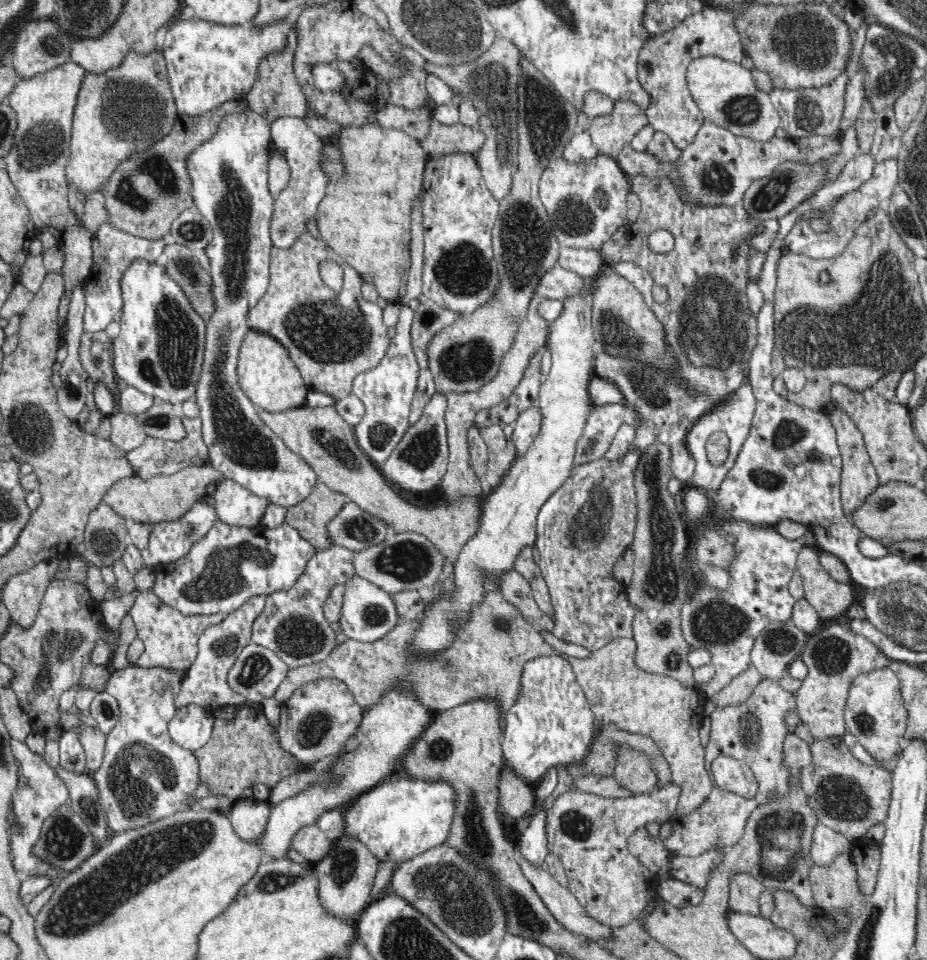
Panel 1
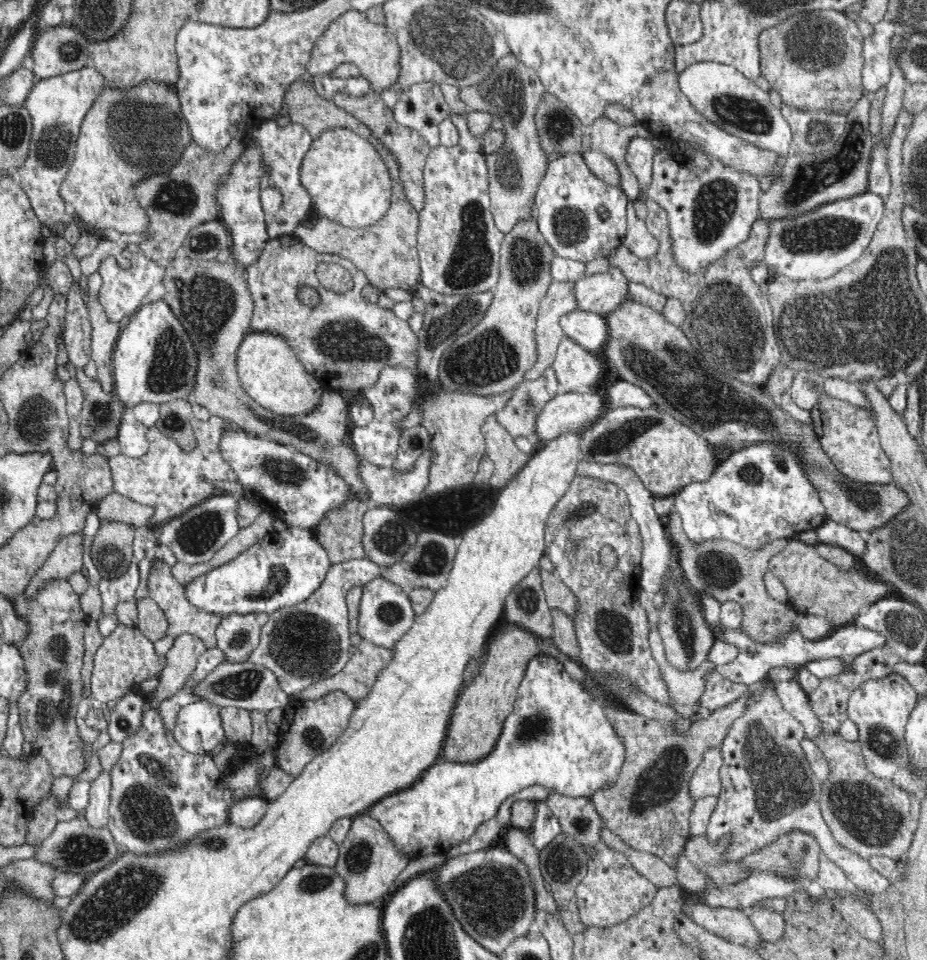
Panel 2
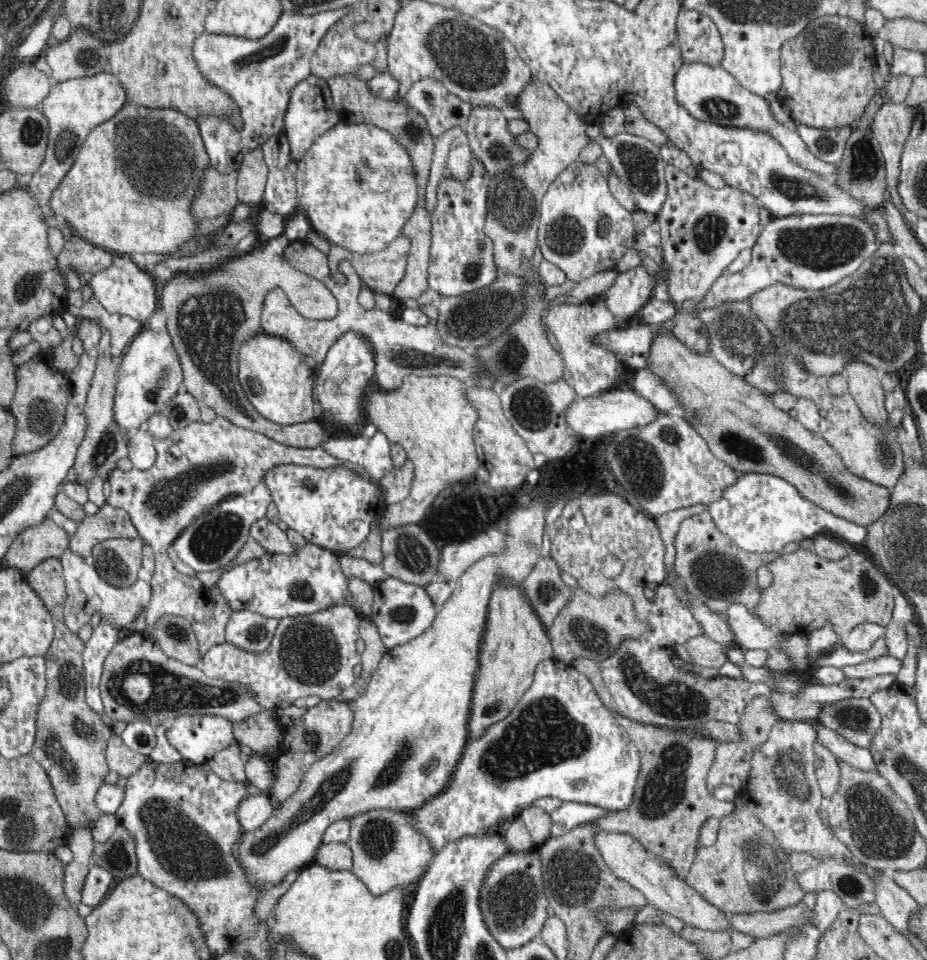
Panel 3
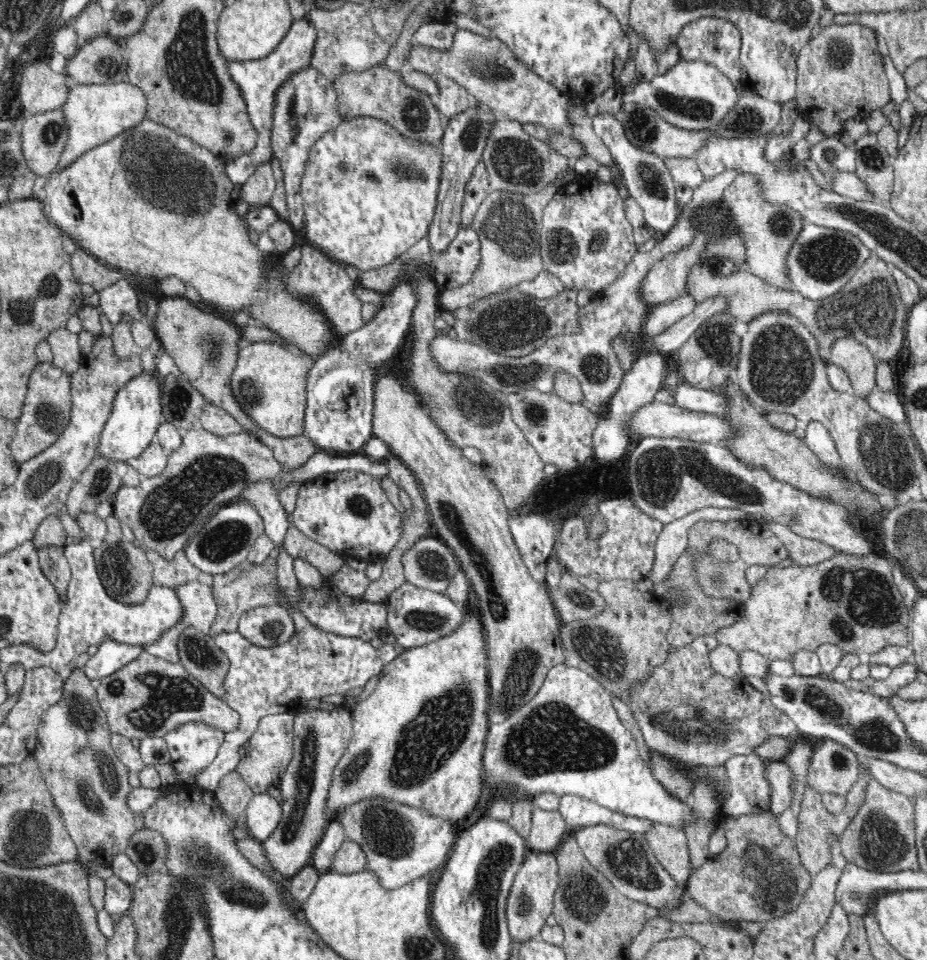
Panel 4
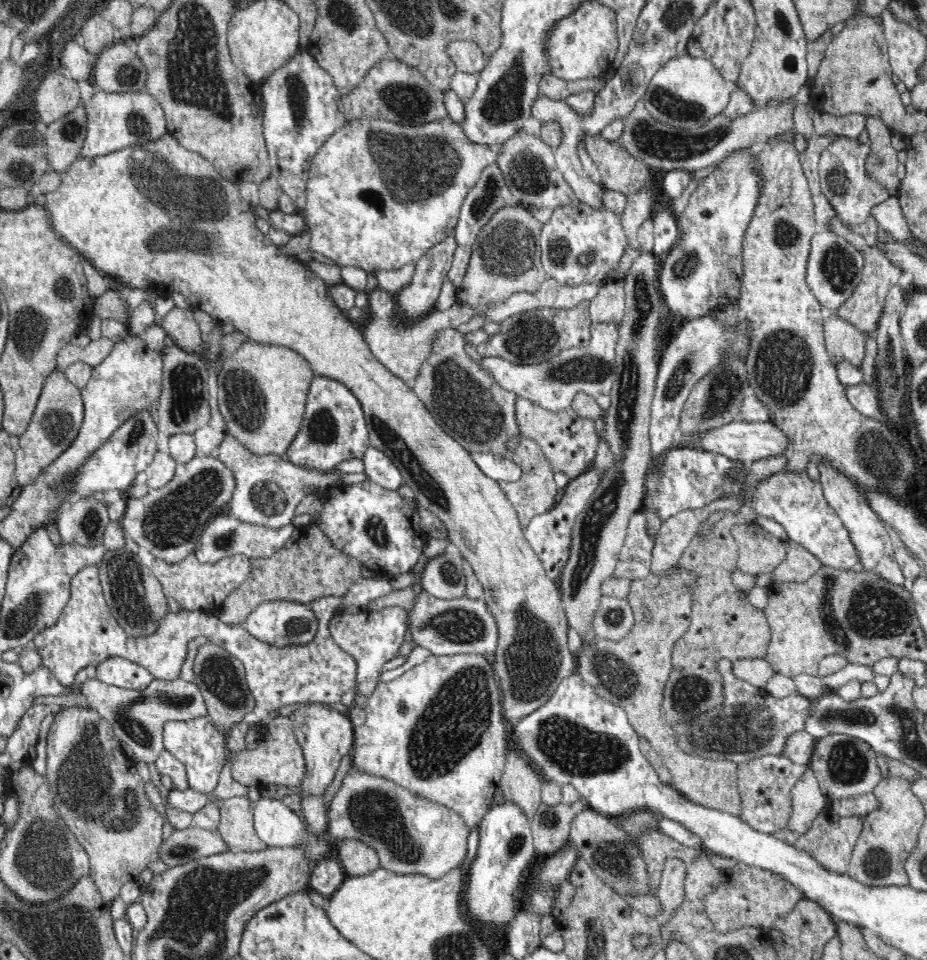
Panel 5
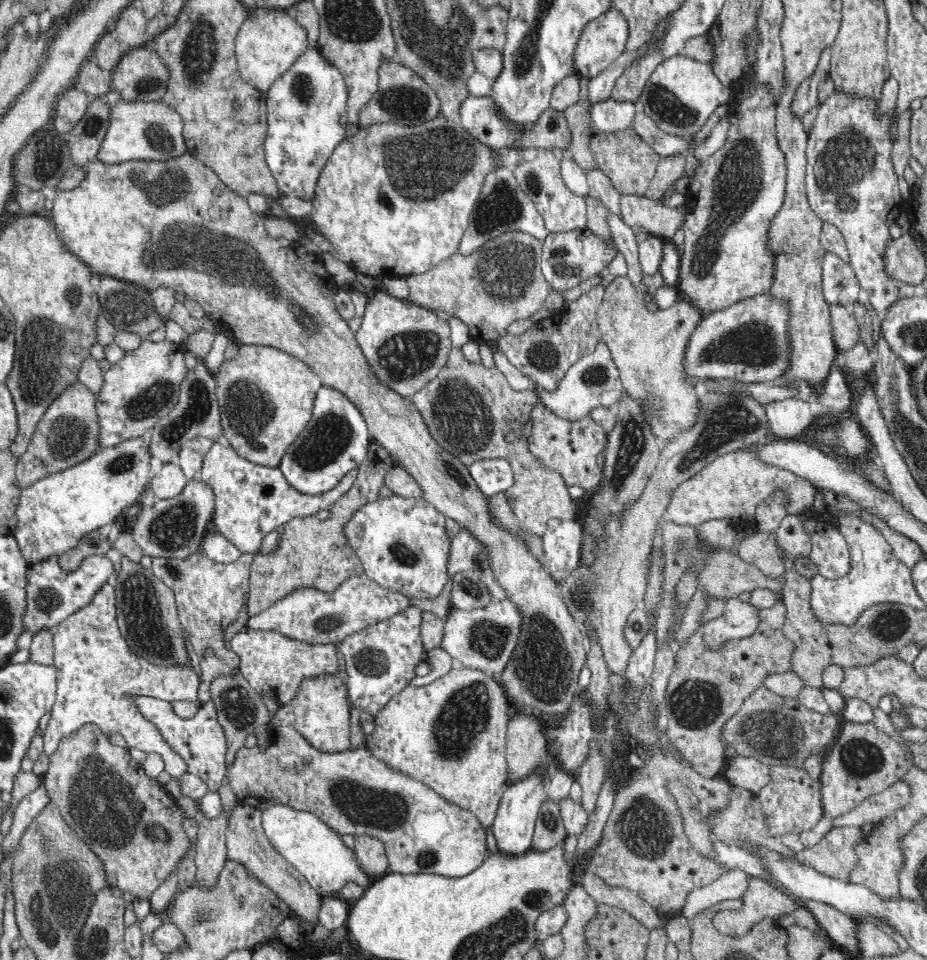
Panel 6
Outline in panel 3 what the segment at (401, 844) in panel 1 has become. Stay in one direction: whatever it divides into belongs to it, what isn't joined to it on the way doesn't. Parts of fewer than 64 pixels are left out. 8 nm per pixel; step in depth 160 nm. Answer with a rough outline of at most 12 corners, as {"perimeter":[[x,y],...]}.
{"perimeter":[[546,659],[408,825],[437,852],[559,798],[632,804],[640,751]]}

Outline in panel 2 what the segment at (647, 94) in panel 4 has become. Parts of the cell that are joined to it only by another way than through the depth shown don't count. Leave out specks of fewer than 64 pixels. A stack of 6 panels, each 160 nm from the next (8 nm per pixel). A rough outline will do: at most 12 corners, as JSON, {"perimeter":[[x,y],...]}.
{"perimeter":[[708,60],[679,87],[708,121],[788,156],[788,119],[733,66]]}

